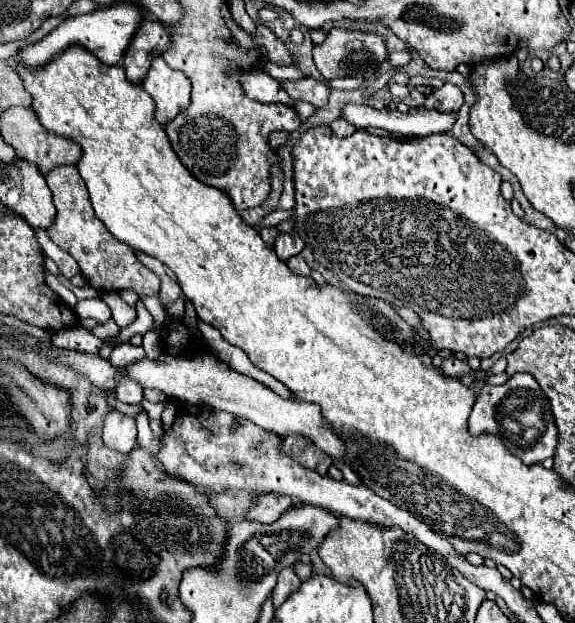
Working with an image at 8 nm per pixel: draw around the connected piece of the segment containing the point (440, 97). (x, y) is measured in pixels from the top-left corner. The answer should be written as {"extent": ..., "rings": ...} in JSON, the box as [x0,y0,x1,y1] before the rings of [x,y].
{"extent":[423,84,463,112],"rings":[[[443,84],[435,88],[423,102],[423,108],[437,110],[437,112],[457,112],[463,106],[463,94],[453,84]]]}

